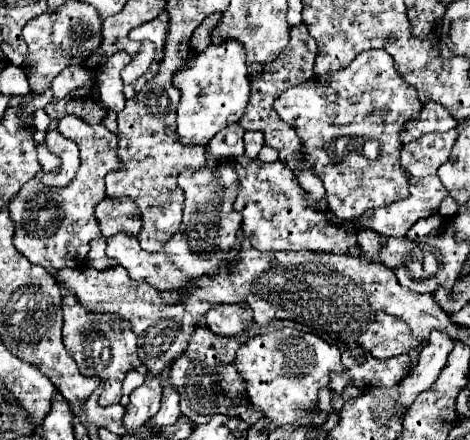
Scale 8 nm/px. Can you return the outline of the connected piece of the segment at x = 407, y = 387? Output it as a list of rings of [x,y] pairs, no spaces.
[[[442,332],[430,334],[428,344],[420,352],[418,364],[398,384],[398,392],[400,392],[398,400],[404,408],[408,408],[420,392],[424,392],[426,388],[430,388],[436,382],[440,370],[446,364],[446,356],[452,350],[452,342],[454,342],[454,338],[450,338]]]

